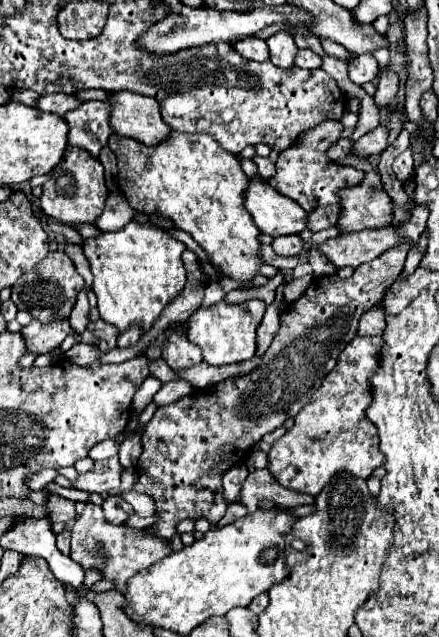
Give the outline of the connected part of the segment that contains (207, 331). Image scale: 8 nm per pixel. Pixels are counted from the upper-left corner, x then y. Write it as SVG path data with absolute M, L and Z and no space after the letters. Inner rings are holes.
M219 301L211 307L199 307L187 319L187 337L191 343L203 349L203 361L209 365L227 365L227 363L241 363L245 359L253 359L255 355L255 337L257 327L263 319L265 303L263 301L245 301L245 303L227 303Z

